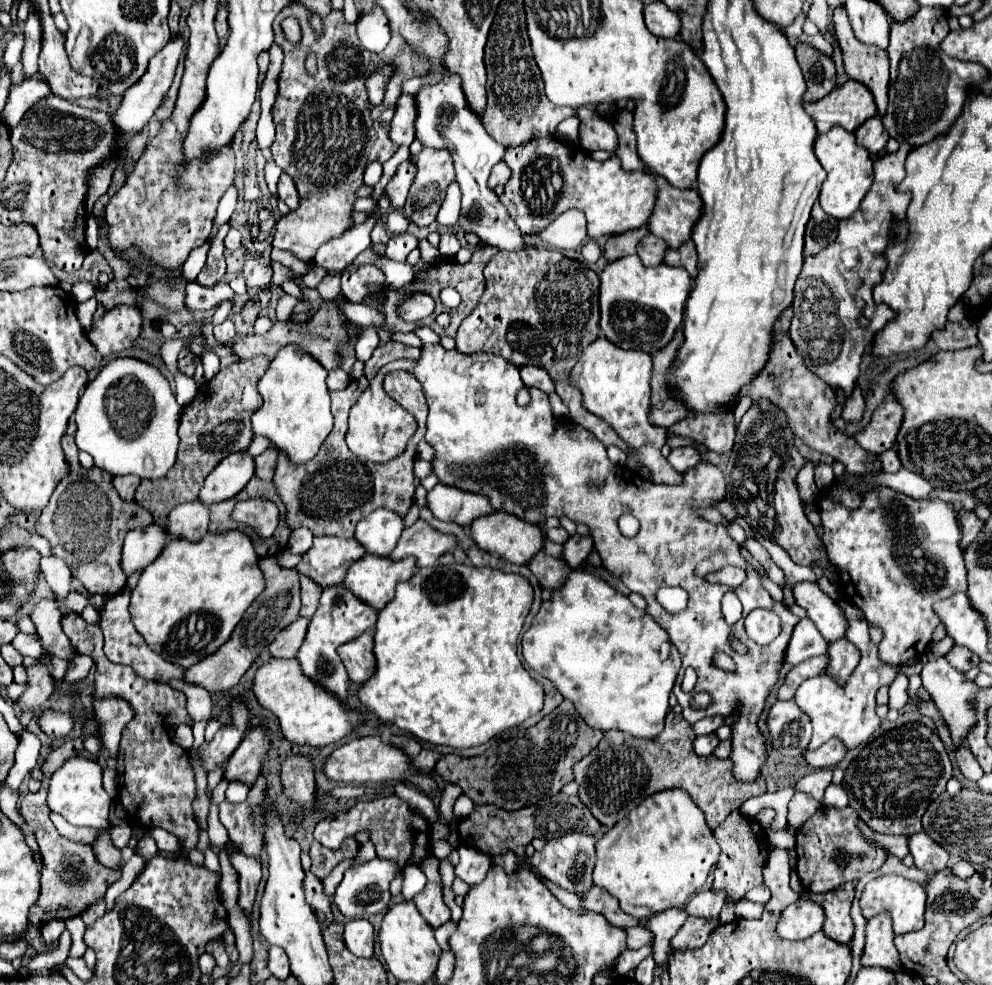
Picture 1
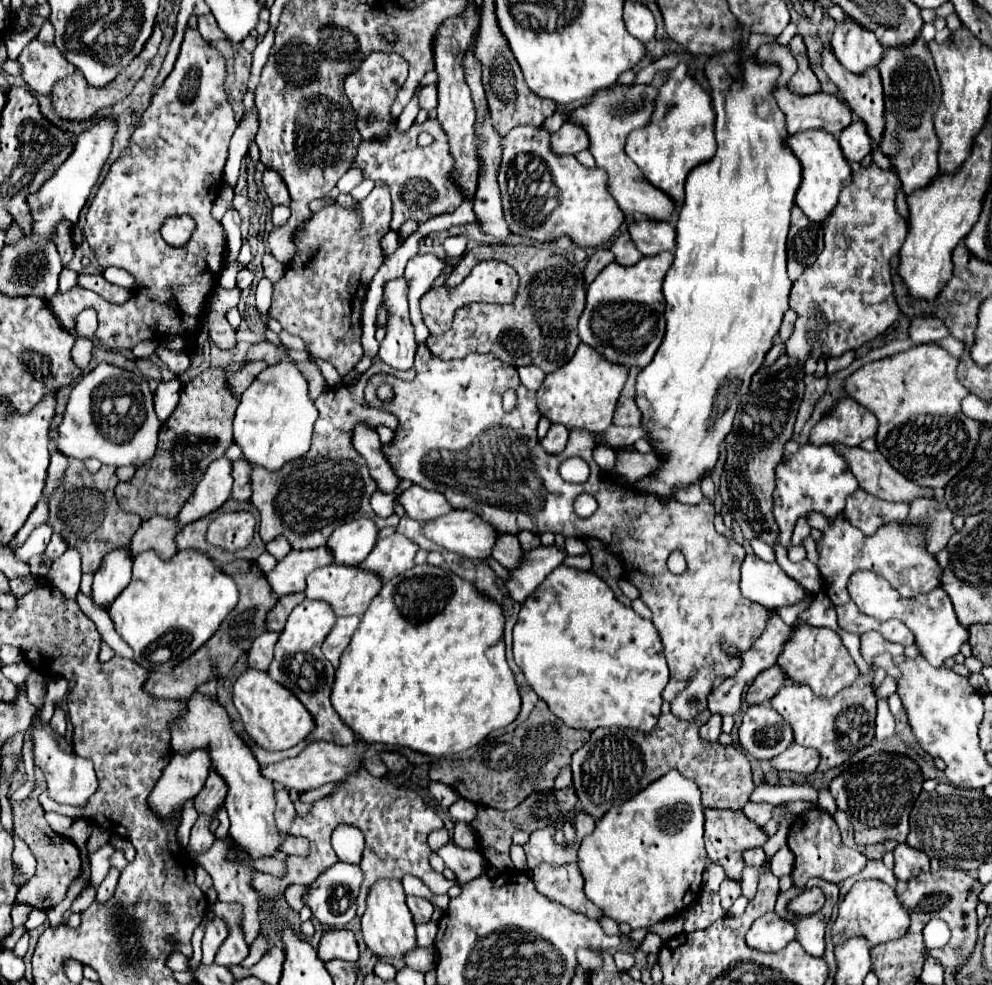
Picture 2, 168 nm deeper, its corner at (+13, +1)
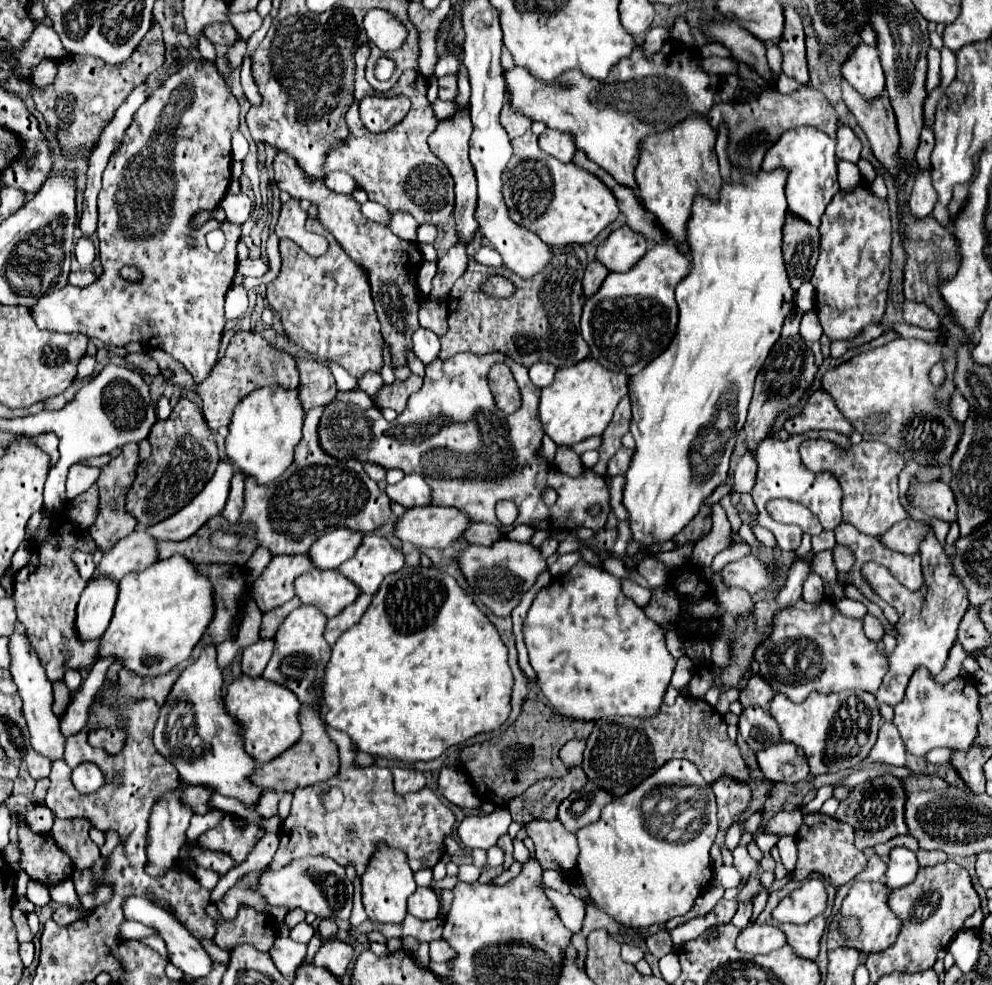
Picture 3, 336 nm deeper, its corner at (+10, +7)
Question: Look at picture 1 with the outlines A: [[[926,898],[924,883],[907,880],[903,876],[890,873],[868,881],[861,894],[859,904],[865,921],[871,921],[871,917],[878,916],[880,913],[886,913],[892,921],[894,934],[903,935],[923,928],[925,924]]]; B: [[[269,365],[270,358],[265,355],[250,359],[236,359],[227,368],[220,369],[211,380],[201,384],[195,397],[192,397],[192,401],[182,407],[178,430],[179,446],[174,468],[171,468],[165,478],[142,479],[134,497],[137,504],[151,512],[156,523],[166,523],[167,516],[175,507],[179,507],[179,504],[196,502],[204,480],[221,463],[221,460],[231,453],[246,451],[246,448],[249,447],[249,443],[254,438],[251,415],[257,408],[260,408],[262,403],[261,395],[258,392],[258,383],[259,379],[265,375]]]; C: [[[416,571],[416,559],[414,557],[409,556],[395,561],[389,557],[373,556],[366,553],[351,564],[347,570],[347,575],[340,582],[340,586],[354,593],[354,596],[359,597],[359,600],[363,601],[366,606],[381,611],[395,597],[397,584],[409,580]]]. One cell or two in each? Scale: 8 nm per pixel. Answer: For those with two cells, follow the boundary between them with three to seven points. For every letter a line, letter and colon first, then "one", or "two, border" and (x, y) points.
A: one
B: one
C: one

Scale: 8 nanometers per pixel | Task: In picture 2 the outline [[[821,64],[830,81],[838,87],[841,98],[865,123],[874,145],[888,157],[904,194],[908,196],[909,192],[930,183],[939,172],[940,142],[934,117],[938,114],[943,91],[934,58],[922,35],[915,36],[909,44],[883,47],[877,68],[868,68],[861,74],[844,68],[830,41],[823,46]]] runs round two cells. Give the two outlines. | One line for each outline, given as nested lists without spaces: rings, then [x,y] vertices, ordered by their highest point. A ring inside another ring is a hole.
[[[921,34],[915,36],[911,43],[898,47],[883,47],[879,56],[877,69],[880,72],[883,86],[883,128],[882,139],[875,145],[891,164],[891,168],[898,174],[905,195],[920,187],[925,187],[939,172],[938,154],[940,142],[936,134],[934,117],[938,114],[938,108],[942,101],[942,84],[940,83],[938,70],[929,46]]]
[[[830,41],[823,46],[821,52],[821,64],[830,81],[838,87],[841,98],[844,98],[845,101],[850,104],[853,114],[858,116],[858,118],[862,119],[863,123],[865,123],[868,135],[872,138],[874,145],[879,144],[885,126],[885,122],[883,122],[883,112],[885,109],[883,103],[882,80],[878,69],[871,67],[861,74],[848,71],[844,68],[842,62],[836,58],[836,54],[834,53]]]

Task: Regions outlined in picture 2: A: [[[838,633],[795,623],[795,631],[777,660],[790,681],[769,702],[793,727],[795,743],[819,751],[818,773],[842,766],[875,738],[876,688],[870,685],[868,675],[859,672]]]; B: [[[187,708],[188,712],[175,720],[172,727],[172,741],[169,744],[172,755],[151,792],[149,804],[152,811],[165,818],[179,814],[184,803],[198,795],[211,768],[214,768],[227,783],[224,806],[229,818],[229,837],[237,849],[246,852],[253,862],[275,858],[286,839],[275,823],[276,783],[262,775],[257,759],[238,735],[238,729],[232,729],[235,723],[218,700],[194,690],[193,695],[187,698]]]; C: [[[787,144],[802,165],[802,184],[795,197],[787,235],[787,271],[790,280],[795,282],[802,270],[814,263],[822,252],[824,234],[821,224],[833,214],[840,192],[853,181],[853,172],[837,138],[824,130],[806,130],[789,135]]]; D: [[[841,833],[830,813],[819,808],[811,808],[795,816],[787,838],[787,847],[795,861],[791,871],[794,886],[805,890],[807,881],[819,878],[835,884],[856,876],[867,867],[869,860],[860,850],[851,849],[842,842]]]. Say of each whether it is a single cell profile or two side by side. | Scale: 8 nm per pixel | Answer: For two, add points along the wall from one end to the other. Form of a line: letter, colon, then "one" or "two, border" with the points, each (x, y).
A: two, border (859, 672), (852, 682), (830, 697), (818, 696), (808, 685), (802, 682), (790, 681)
B: two, border (172, 752), (178, 751), (183, 753), (190, 749), (204, 746), (209, 751), (212, 767)
C: two, border (795, 206), (810, 219), (820, 224)
D: one

